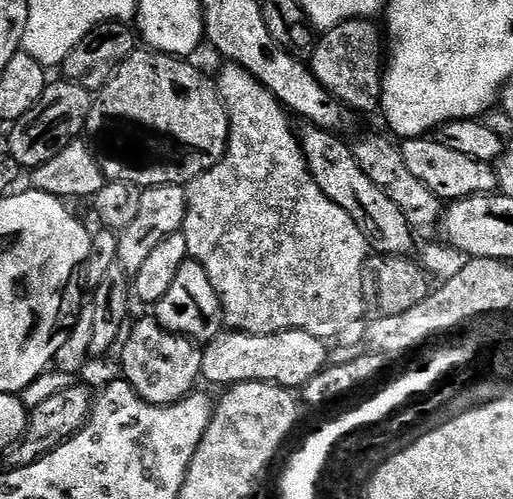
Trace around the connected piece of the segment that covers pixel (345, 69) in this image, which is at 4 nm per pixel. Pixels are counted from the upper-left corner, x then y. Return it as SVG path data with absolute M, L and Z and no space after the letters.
M350 19L336 25L319 38L314 55L308 60L310 72L328 89L330 98L338 99L355 113L377 112L382 101L384 35L372 24L370 19Z

